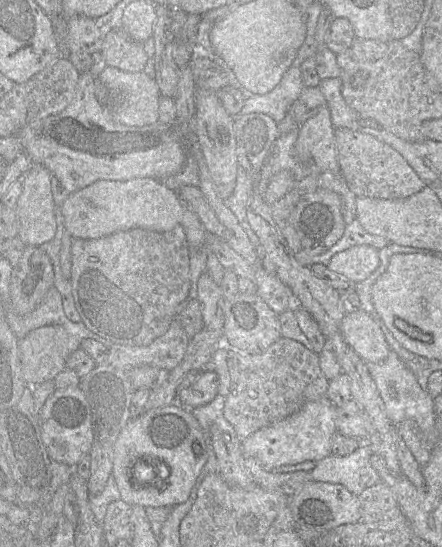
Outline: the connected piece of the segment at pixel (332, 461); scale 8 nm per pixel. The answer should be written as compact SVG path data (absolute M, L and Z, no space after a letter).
M366 440L359 441L360 446L349 455L331 455L325 459L315 462L315 467L310 471L312 480L341 484L357 496L359 496L366 488L374 486L379 482L383 482L382 478L371 464L371 456L373 454L372 446Z

